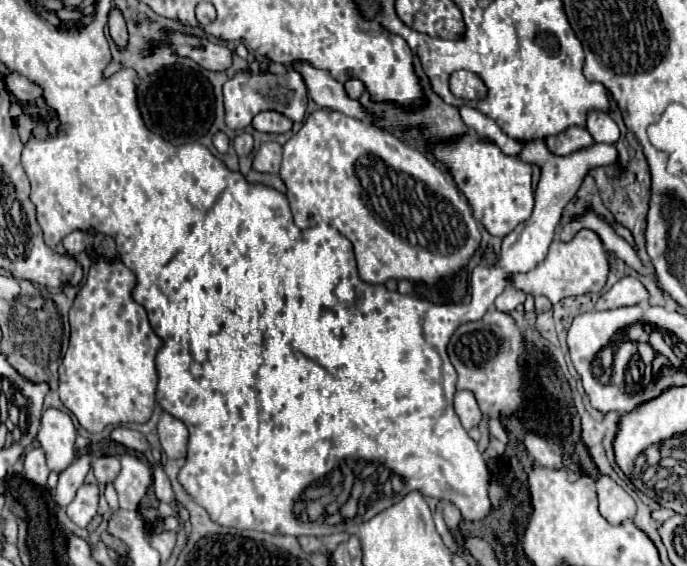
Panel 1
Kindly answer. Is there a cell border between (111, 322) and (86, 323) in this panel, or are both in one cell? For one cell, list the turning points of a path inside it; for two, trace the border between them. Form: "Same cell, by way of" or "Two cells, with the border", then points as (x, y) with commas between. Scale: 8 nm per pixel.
Same cell, by way of (98, 324)

